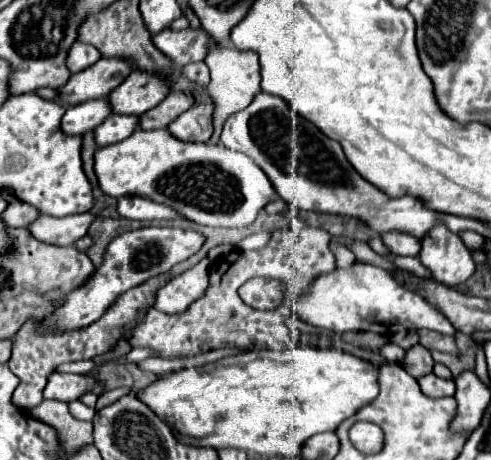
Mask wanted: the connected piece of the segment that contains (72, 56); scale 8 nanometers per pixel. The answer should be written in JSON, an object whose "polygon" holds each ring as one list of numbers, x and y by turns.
{"polygon":[[76,42,76,44,72,44,72,48,68,52,66,64,68,64,68,70,74,74,74,72,80,72,80,70,92,66,96,60,100,60,100,52,94,46]]}

